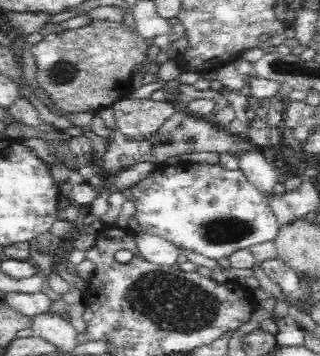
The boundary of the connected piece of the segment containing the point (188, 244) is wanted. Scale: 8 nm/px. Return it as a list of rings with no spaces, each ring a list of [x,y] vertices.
[[[220,164],[158,165],[148,177],[131,187],[131,191],[136,197],[136,219],[146,229],[146,233],[160,235],[178,249],[191,249],[216,260],[256,244],[274,241],[281,228],[264,194],[248,181],[246,174],[240,169],[224,169]]]

